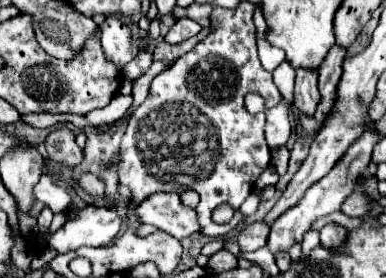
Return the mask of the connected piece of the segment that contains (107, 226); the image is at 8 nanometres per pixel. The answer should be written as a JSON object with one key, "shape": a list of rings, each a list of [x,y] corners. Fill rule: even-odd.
{"shape":[[[84,207],[80,209],[80,213],[76,215],[76,219],[66,221],[50,239],[48,239],[48,247],[54,247],[58,253],[68,253],[68,251],[76,251],[78,247],[106,247],[114,241],[114,237],[118,235],[118,231],[122,229],[124,219],[114,211],[114,209],[106,209],[106,207]]]}

